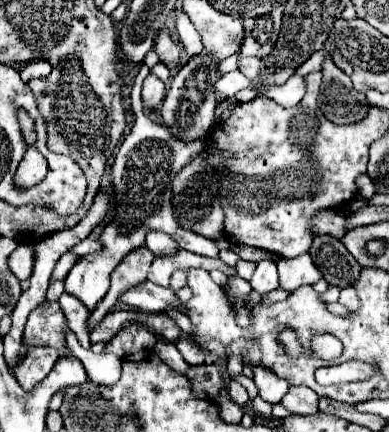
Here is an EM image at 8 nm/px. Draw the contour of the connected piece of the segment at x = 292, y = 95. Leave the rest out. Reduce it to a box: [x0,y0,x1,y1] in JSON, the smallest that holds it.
[263,75,305,107]

